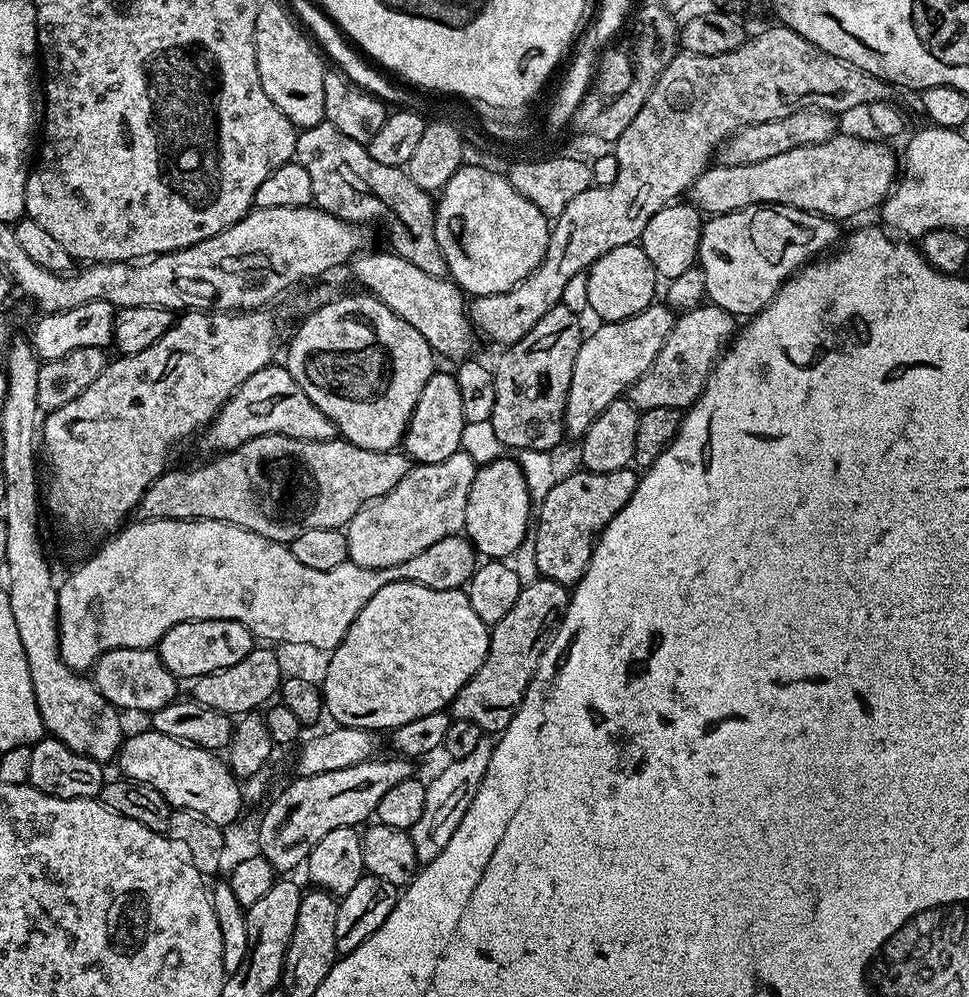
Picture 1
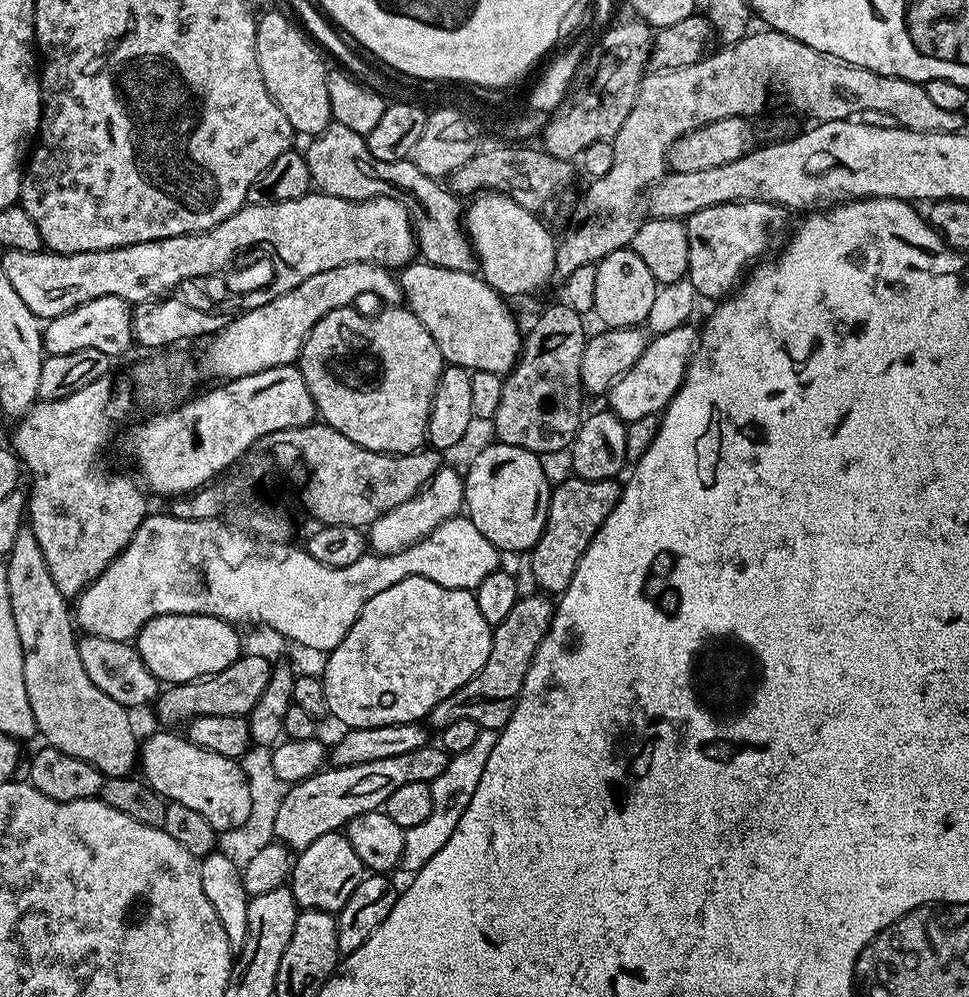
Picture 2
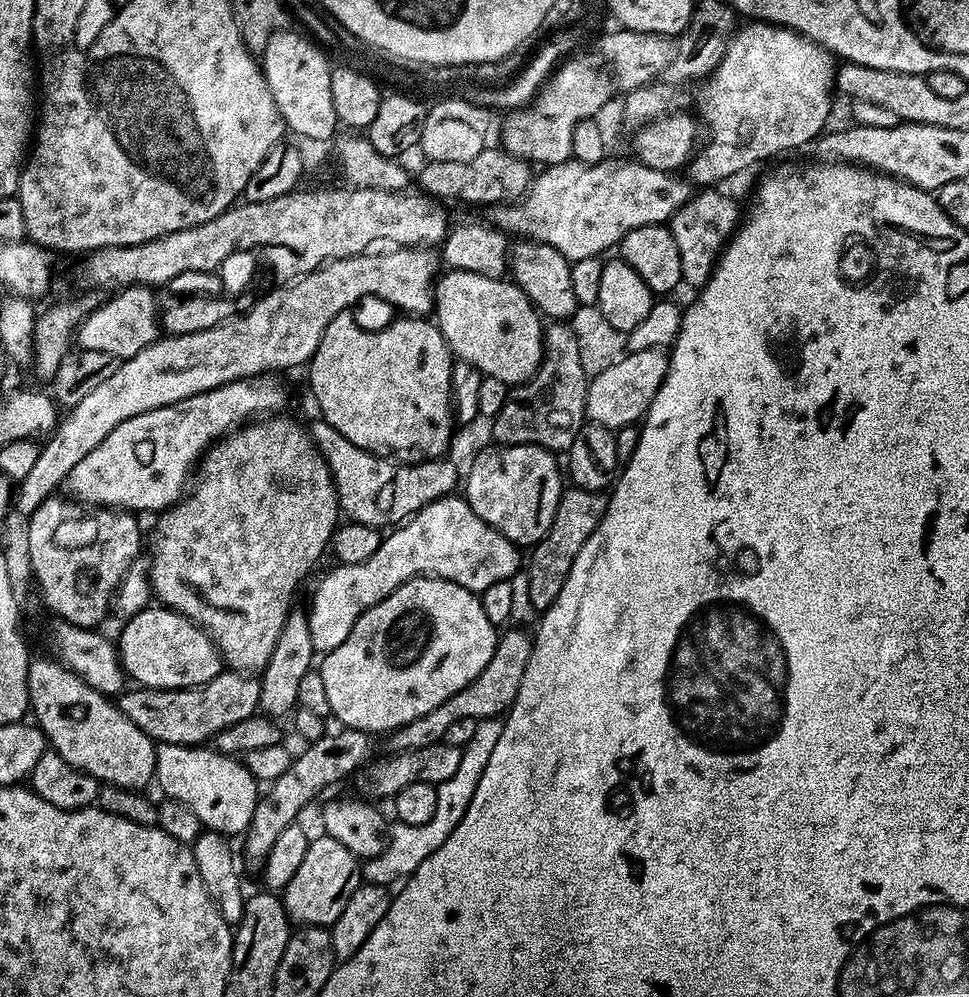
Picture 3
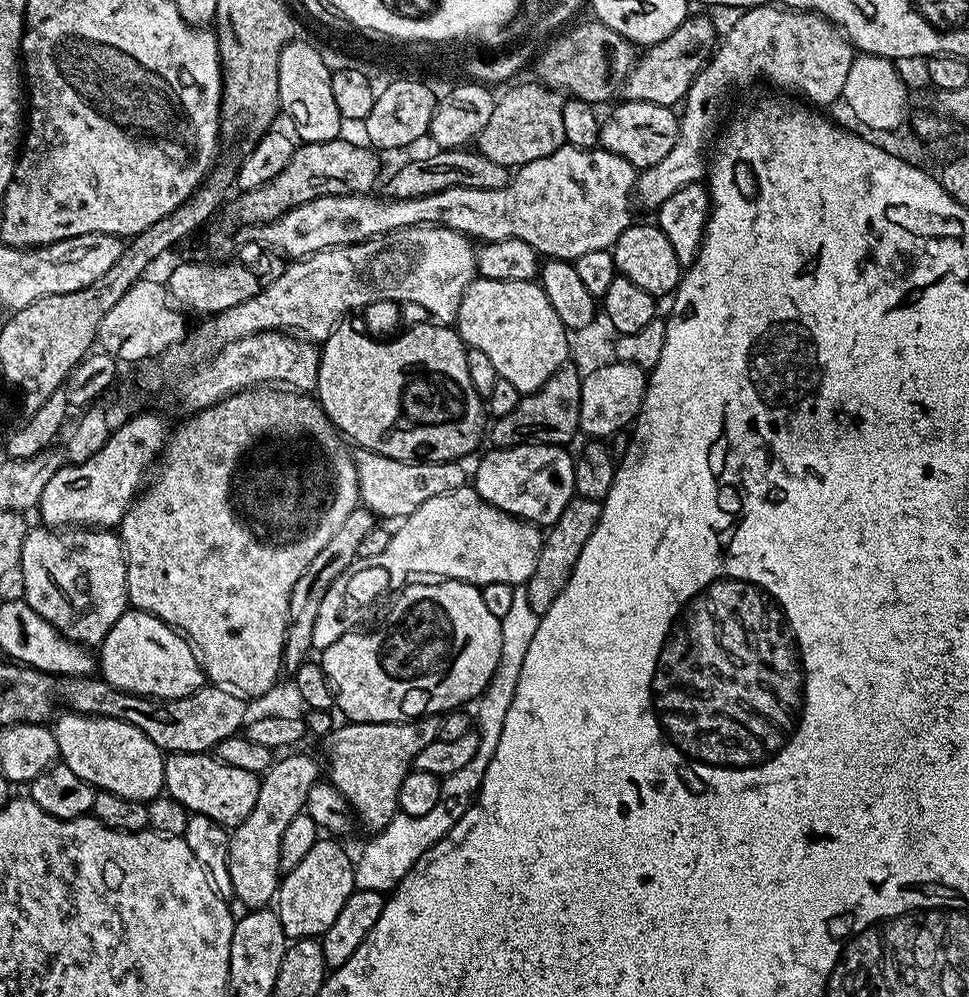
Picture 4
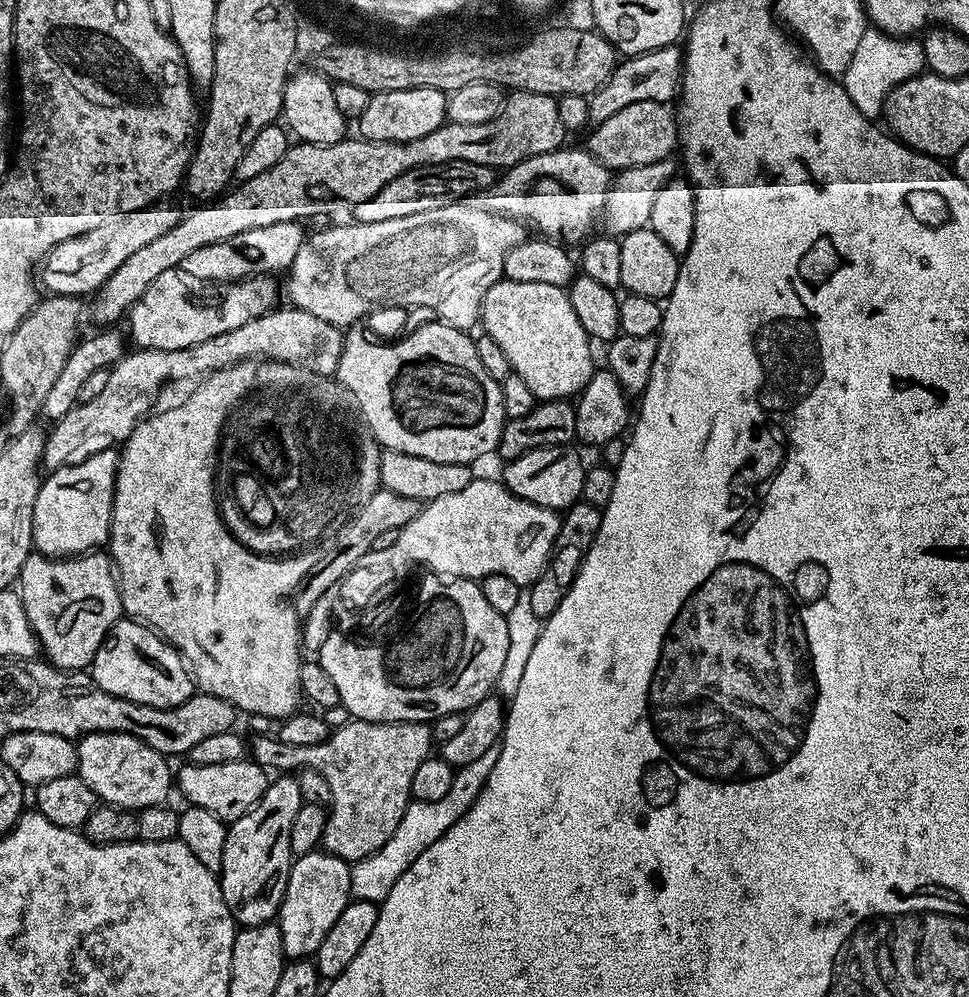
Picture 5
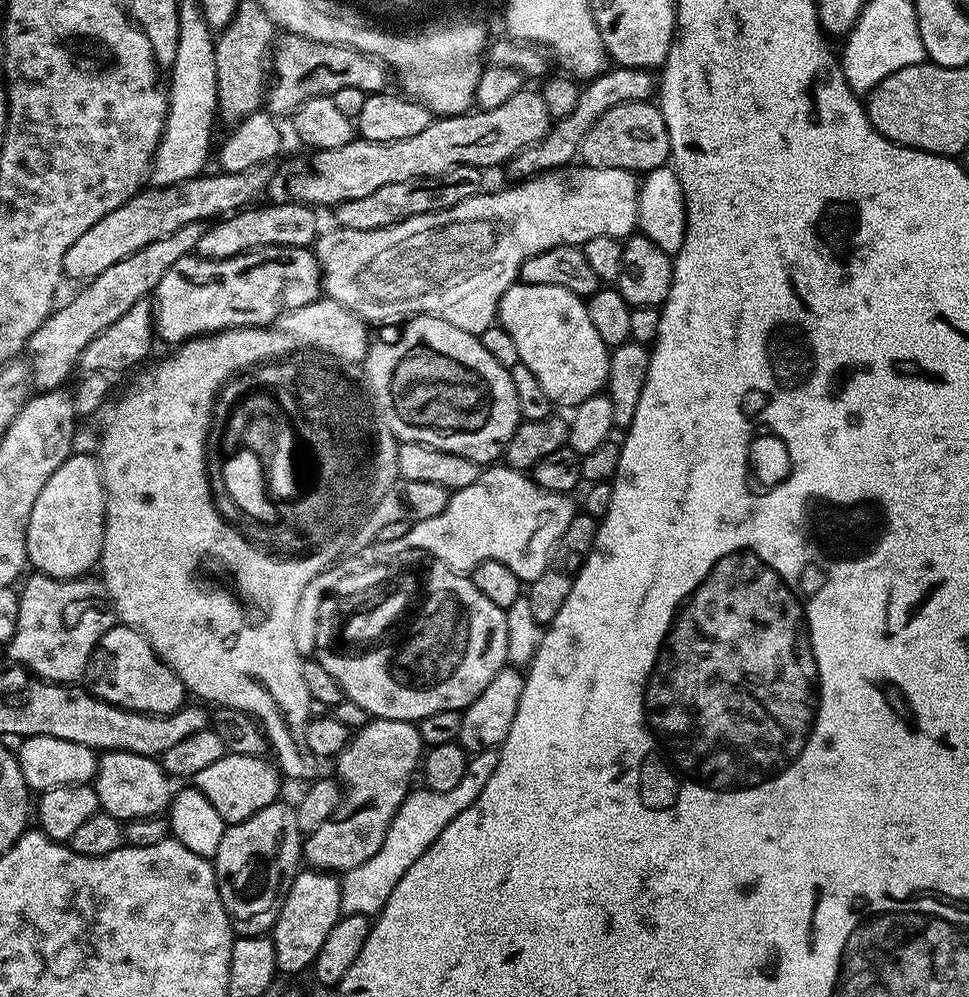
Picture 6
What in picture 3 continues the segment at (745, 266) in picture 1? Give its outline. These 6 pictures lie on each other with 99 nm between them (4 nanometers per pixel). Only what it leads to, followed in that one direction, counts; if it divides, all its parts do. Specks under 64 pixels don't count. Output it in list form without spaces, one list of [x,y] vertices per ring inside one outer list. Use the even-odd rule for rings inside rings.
[[[708,186],[697,191],[667,223],[678,245],[678,258],[682,258],[682,281],[693,290],[704,287],[716,269],[716,262],[724,250],[725,244],[732,238],[742,220],[742,208],[739,208],[719,187]]]

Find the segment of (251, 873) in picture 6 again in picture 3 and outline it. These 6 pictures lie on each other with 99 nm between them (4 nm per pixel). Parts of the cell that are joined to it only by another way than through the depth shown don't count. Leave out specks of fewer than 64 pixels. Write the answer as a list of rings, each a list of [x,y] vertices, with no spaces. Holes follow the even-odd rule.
[[[341,727],[340,732],[329,731],[322,738],[311,741],[301,756],[293,759],[292,765],[277,780],[267,785],[266,791],[256,803],[254,818],[250,822],[248,831],[243,833],[244,856],[256,866],[263,865],[264,859],[270,854],[271,847],[286,830],[286,826],[297,823],[301,819],[300,811],[319,794],[323,788],[339,782],[343,776],[351,777],[369,763],[368,755],[372,752],[373,737],[357,728]]]

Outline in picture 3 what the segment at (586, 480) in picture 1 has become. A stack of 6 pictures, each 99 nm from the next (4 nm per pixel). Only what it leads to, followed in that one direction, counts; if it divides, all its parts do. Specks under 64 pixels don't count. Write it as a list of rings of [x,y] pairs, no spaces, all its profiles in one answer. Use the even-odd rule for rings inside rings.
[[[568,486],[563,489],[557,512],[554,514],[552,528],[534,545],[530,552],[532,557],[529,560],[527,557],[526,560],[526,575],[530,582],[530,602],[537,613],[543,614],[550,606],[554,606],[558,594],[562,594],[562,586],[566,586],[566,578],[570,574],[570,566],[574,566],[574,558],[578,558],[578,550],[582,550],[586,538],[592,535],[598,522],[602,522],[607,509],[608,496],[604,492],[591,492],[575,486]]]

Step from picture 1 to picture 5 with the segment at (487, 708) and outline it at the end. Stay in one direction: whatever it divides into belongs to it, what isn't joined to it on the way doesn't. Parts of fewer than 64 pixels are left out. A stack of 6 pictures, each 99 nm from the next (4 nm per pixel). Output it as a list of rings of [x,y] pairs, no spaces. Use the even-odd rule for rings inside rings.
[[[358,719],[329,731],[328,738],[318,742],[318,746],[290,746],[290,742],[282,742],[275,735],[256,736],[250,740],[251,759],[261,764],[265,770],[273,770],[272,768],[276,767],[280,767],[280,770],[313,768],[322,774],[322,778],[326,778],[332,803],[324,821],[322,848],[323,851],[349,862],[366,858],[386,846],[386,842],[390,842],[390,834],[398,830],[398,822],[402,822],[402,814],[406,814],[412,800],[414,774],[433,748],[432,729],[427,723],[375,724],[369,720]]]

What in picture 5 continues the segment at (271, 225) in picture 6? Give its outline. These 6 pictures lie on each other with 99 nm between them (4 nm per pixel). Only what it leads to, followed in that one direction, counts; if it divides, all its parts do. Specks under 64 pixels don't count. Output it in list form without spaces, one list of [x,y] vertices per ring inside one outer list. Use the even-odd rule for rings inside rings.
[[[298,220],[278,222],[274,226],[261,226],[258,230],[242,230],[234,238],[201,246],[182,258],[179,268],[194,278],[202,278],[214,284],[231,284],[237,280],[247,280],[249,276],[284,274],[291,268],[302,242],[306,238],[305,225]]]

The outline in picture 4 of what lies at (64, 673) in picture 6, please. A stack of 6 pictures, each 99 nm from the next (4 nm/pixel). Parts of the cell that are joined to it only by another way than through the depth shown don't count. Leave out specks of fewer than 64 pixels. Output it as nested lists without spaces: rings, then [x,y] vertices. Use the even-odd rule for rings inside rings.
[[[47,526],[39,527],[29,527],[25,531],[24,541],[22,542],[18,573],[20,572],[20,584],[24,587],[24,592],[22,592],[23,600],[35,612],[42,614],[42,618],[46,618],[46,622],[50,622],[50,626],[54,626],[54,630],[62,633],[67,640],[74,640],[77,644],[85,646],[99,646],[106,638],[106,634],[110,634],[110,626],[114,626],[114,622],[118,622],[118,618],[122,618],[122,614],[127,612],[130,607],[128,603],[128,560],[124,556],[124,541],[120,539],[115,531],[102,528],[89,530],[83,526],[76,526],[71,530],[53,530]]]

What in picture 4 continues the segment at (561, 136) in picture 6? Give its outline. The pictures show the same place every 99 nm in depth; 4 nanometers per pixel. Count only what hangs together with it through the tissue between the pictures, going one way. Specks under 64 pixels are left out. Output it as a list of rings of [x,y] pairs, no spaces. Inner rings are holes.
[[[693,15],[683,20],[662,42],[647,45],[643,49],[644,57],[633,63],[630,74],[624,80],[622,96],[624,100],[634,102],[654,102],[658,106],[672,108],[679,105],[690,90],[694,78],[708,65],[718,43],[718,32],[708,16]]]

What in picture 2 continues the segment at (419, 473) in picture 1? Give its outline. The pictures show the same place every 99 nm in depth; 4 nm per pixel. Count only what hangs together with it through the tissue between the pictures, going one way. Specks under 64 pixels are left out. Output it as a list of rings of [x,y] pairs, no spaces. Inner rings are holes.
[[[442,466],[430,478],[430,482],[414,498],[394,506],[382,518],[378,518],[367,529],[366,539],[371,551],[377,556],[389,556],[414,546],[419,540],[428,540],[432,531],[452,516],[461,515],[464,505],[464,477],[448,466]]]

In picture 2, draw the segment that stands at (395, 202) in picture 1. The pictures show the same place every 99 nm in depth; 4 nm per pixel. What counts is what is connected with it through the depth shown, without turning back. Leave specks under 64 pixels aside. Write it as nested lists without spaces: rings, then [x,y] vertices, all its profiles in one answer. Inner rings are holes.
[[[335,122],[329,124],[328,129],[319,136],[311,137],[307,143],[308,152],[303,153],[303,158],[308,163],[313,185],[319,191],[347,200],[372,200],[376,196],[389,196],[408,211],[423,263],[442,266],[446,270],[477,271],[476,254],[462,223],[461,197],[445,187],[437,177],[422,174],[422,170],[413,166],[411,159],[382,162],[374,158],[365,137]]]

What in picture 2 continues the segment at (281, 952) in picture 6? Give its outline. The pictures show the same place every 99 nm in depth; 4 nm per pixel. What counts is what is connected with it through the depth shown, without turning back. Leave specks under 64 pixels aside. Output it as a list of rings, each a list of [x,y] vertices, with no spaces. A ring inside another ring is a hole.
[[[343,831],[322,834],[322,838],[314,838],[310,846],[302,849],[292,865],[290,887],[296,899],[296,907],[300,910],[309,908],[339,914],[342,906],[346,906],[350,894],[358,890],[365,875],[362,858],[354,854],[354,846],[350,846]]]

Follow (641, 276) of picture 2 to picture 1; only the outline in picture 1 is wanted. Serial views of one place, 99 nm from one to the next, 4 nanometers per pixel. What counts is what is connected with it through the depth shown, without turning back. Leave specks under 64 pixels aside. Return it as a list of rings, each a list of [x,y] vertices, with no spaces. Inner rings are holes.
[[[639,243],[618,246],[602,254],[602,258],[592,263],[586,275],[588,307],[591,315],[596,315],[595,319],[600,322],[630,318],[638,314],[638,310],[646,310],[646,306],[650,306],[658,296],[656,271],[654,266],[650,266],[650,258],[646,258]]]

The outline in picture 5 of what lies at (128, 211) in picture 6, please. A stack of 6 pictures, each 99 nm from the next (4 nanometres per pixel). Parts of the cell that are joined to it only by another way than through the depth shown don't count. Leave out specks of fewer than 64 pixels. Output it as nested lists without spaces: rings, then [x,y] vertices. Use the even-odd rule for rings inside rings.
[[[157,202],[148,208],[134,210],[125,216],[116,216],[102,226],[94,226],[94,230],[86,230],[86,234],[78,234],[74,238],[66,238],[66,242],[58,242],[54,250],[45,256],[38,272],[41,285],[48,287],[47,291],[54,296],[87,297],[94,294],[104,285],[106,278],[130,258],[130,254],[142,250],[154,238],[162,238],[166,230],[174,230],[178,226],[182,212],[176,209],[172,202]]]

